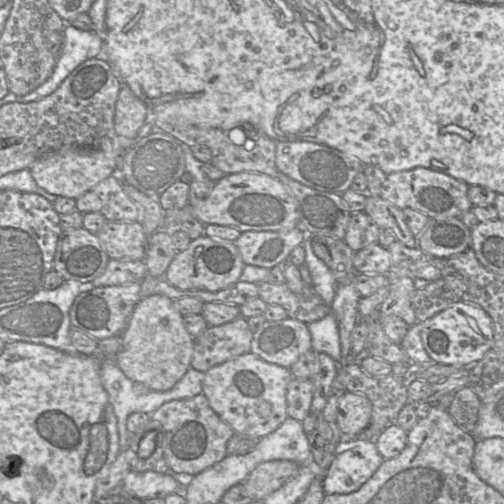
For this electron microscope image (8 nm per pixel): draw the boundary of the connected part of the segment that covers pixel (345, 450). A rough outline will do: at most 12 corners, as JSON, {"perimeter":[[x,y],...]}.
{"perimeter":[[345,438],[325,494],[357,491],[383,461],[373,440]]}

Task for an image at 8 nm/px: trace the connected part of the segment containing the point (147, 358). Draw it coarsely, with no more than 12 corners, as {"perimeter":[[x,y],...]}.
{"perimeter":[[174,300],[136,304],[115,363],[150,391],[191,367],[193,337]]}

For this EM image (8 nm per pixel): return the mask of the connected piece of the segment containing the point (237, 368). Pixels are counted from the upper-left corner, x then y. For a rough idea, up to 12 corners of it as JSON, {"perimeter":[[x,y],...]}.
{"perimeter":[[249,352],[205,372],[202,394],[236,434],[288,418],[289,368]]}

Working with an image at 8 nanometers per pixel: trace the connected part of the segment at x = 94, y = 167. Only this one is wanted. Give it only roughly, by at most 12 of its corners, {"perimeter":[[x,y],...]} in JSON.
{"perimeter":[[67,146],[29,168],[37,185],[78,199],[118,171],[118,158]]}

